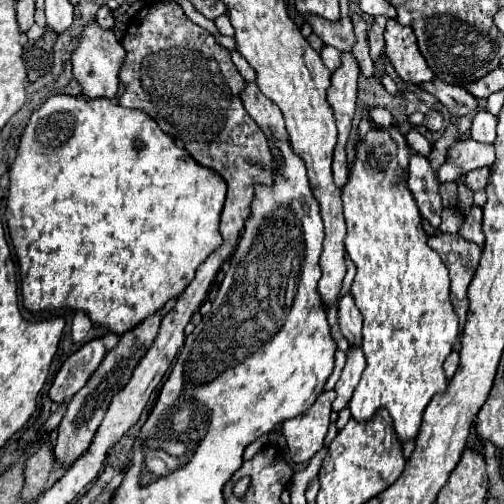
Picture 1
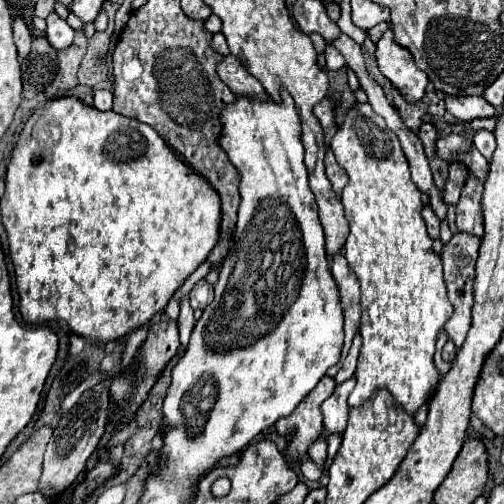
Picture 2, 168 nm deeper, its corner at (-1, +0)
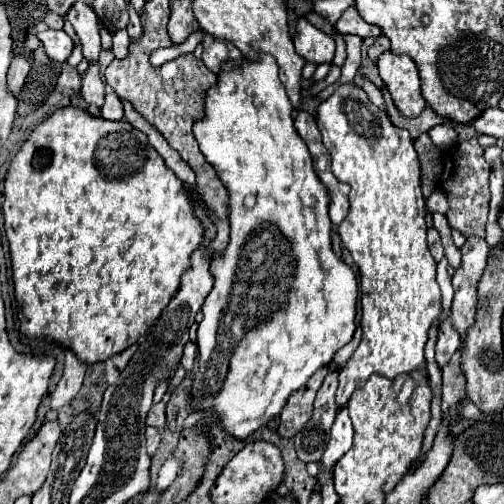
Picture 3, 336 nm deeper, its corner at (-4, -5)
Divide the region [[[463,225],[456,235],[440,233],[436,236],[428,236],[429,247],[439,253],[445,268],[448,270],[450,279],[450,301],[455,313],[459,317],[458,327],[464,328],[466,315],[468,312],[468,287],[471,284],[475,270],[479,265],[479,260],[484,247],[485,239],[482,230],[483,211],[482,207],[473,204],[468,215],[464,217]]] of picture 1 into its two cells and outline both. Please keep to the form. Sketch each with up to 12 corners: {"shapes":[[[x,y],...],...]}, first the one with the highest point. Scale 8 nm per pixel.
{"shapes":[[[473,204],[459,235],[484,247],[482,207]],[[462,235],[428,236],[450,279],[450,301],[464,328],[468,287],[482,247]]]}

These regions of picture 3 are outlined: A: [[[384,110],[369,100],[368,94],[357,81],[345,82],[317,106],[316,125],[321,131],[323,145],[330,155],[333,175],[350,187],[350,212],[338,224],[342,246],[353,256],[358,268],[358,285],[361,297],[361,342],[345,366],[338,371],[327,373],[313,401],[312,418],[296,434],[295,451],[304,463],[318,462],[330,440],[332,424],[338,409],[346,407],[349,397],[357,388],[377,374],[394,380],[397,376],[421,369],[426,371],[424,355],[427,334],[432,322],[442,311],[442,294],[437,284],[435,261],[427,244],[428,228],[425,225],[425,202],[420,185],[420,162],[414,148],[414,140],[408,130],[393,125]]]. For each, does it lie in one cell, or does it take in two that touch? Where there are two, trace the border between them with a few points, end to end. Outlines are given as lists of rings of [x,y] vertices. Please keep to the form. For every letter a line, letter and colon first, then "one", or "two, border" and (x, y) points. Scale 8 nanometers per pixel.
A: two, border (338, 371), (337, 387), (334, 393), (334, 402), (338, 408)

